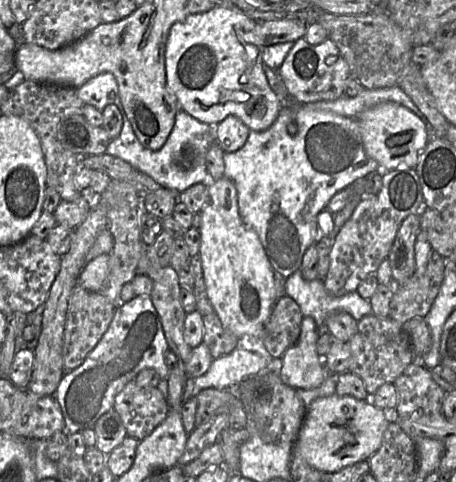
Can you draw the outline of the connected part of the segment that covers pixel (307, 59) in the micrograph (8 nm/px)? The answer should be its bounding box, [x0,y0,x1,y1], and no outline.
[277,37,350,104]

